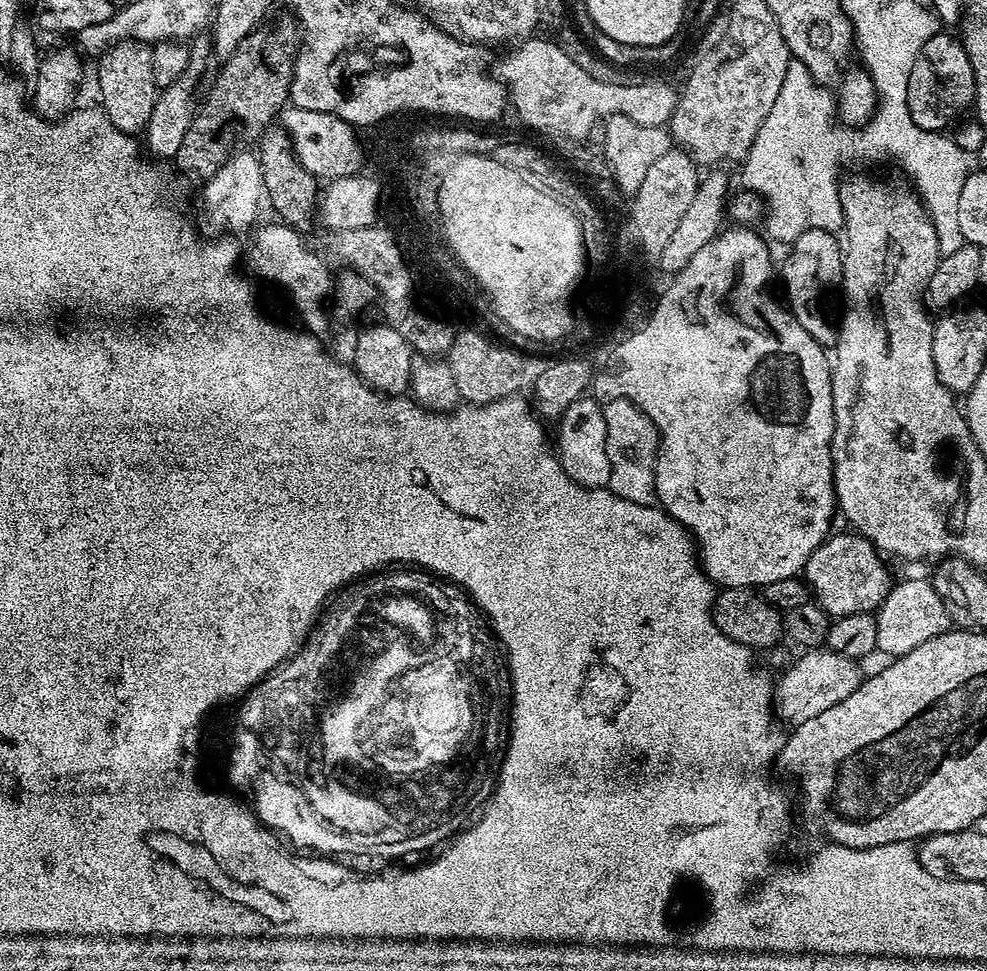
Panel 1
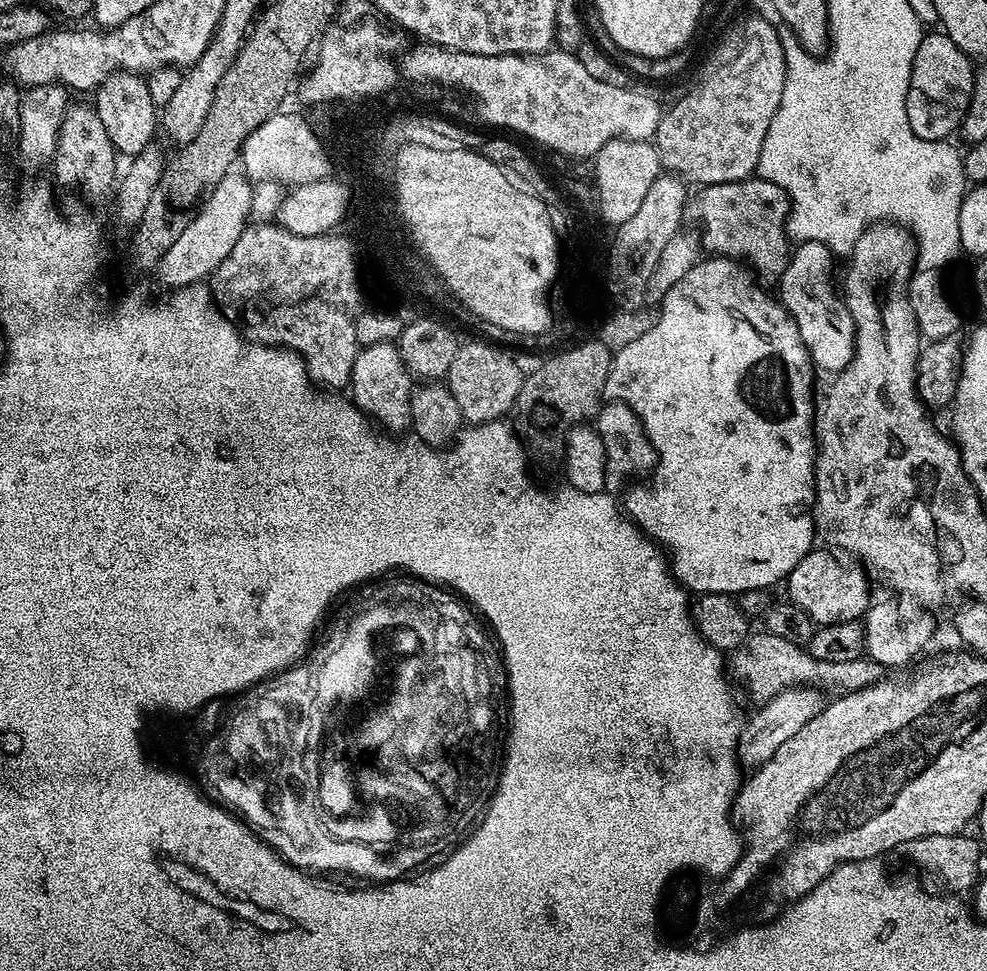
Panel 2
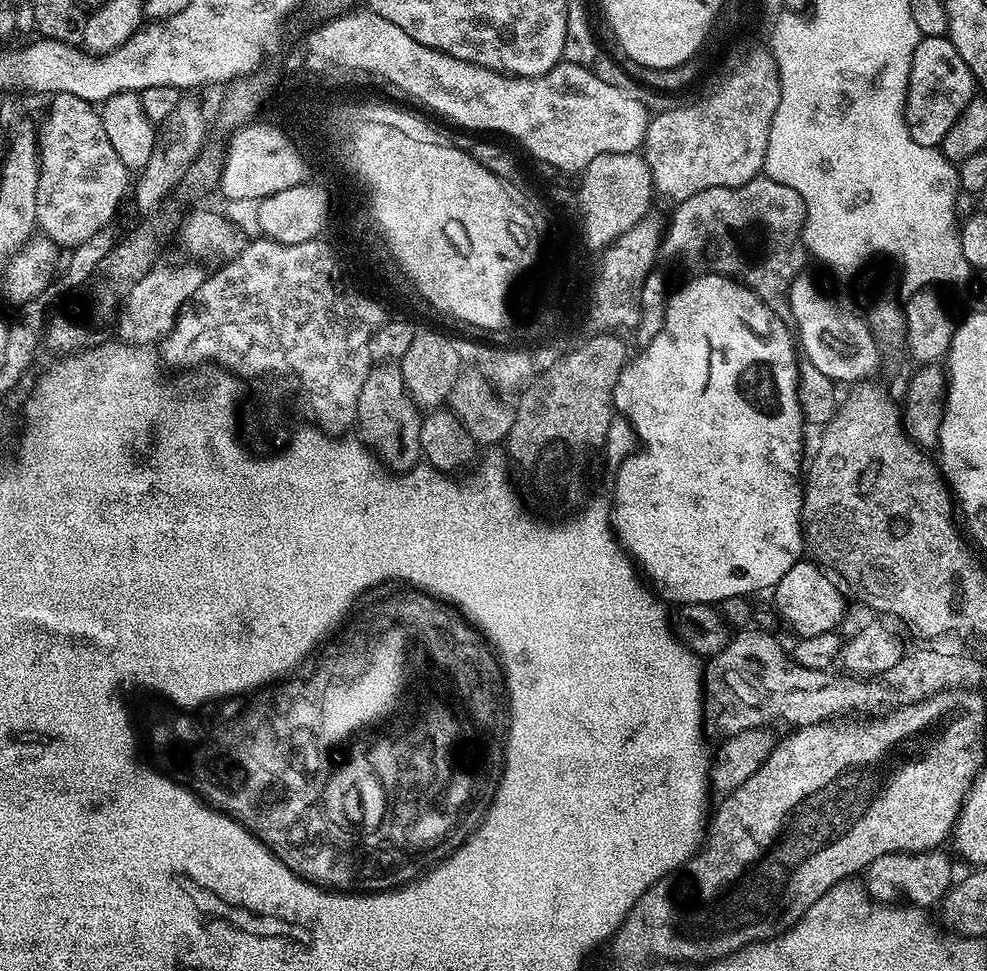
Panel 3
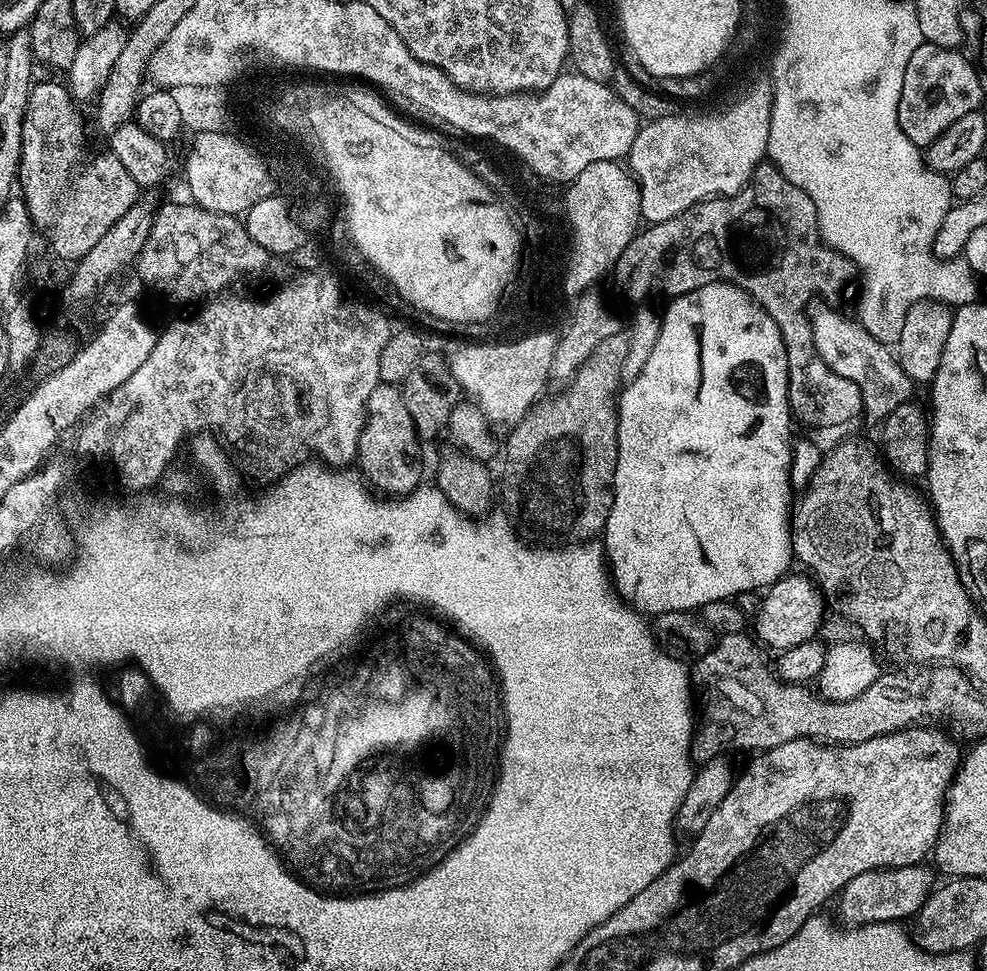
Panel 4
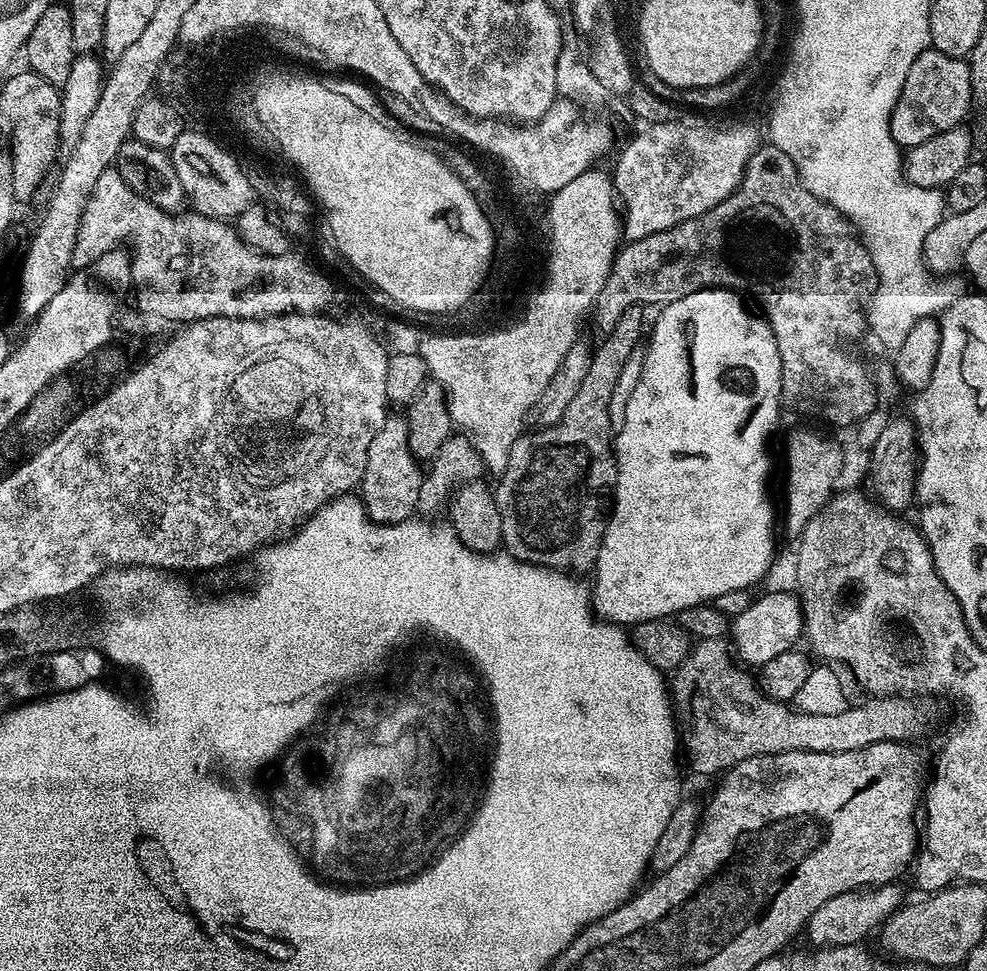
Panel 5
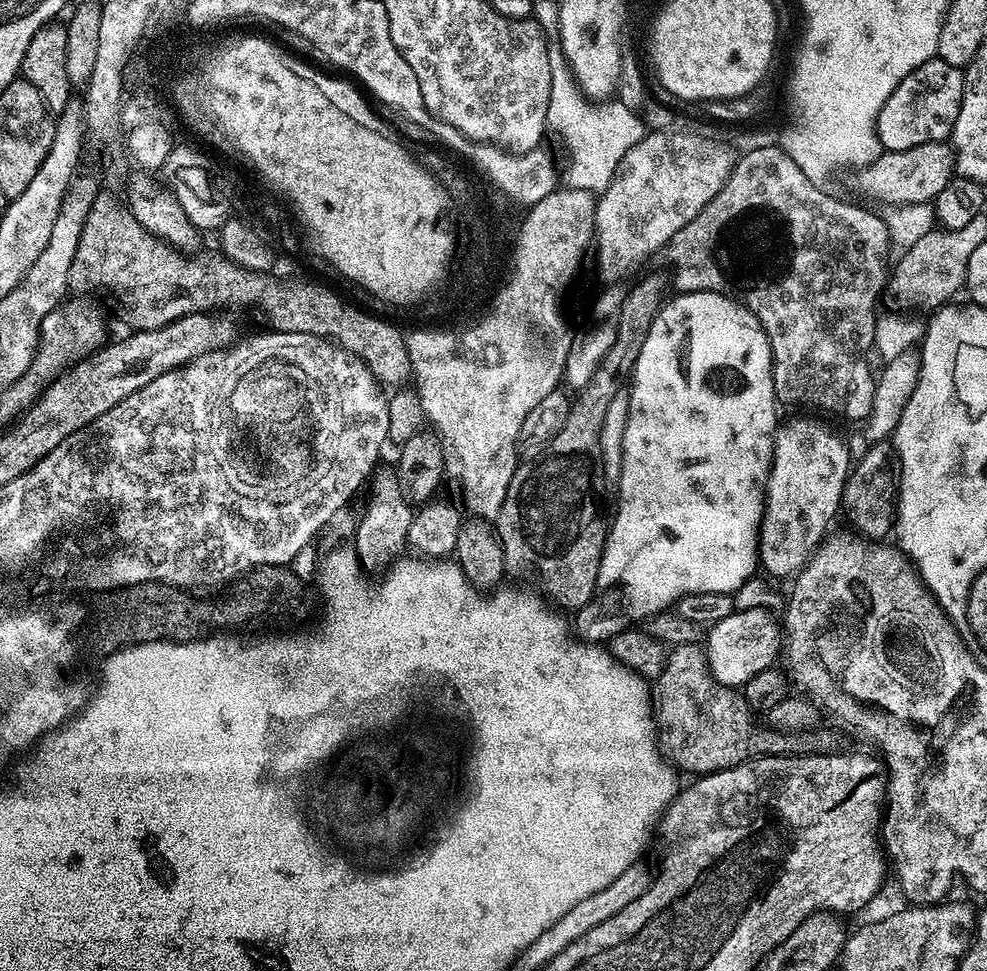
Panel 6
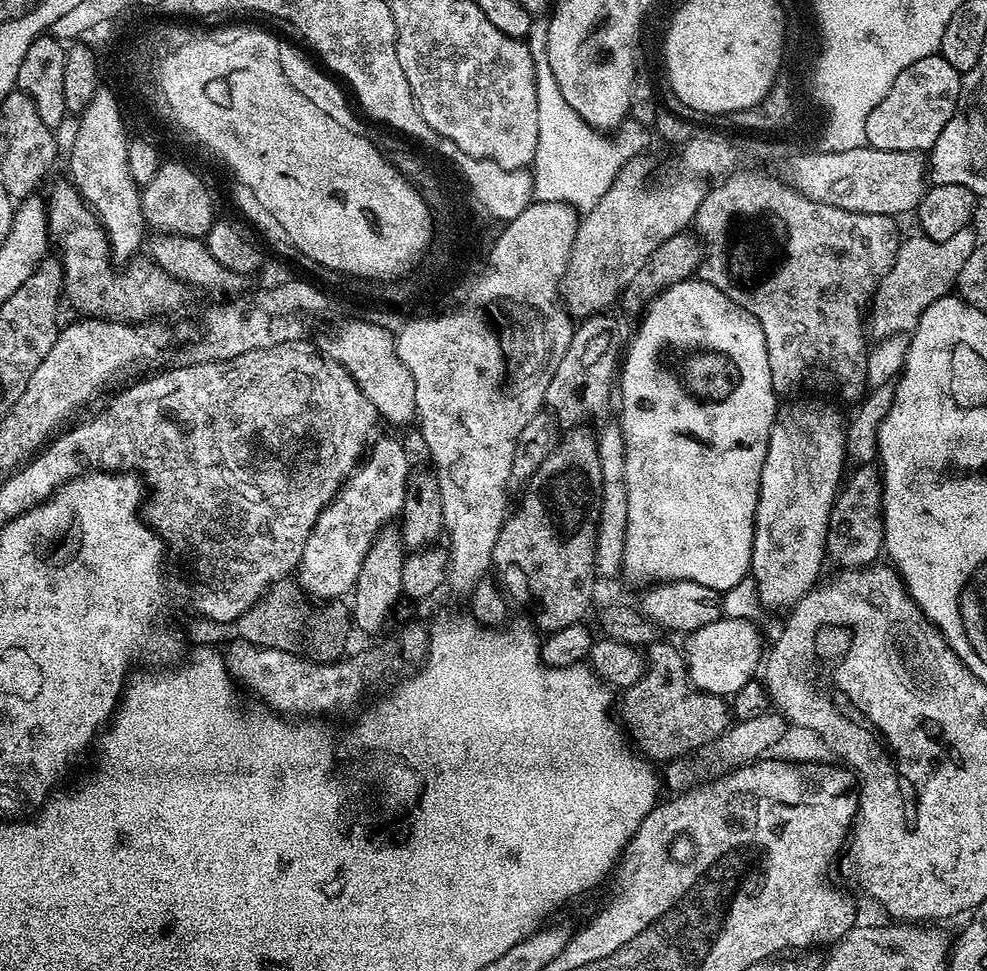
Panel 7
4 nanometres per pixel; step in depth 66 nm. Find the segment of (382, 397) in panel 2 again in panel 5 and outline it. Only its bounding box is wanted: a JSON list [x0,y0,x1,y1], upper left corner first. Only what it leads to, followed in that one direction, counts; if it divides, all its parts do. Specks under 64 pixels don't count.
[358,415,424,524]

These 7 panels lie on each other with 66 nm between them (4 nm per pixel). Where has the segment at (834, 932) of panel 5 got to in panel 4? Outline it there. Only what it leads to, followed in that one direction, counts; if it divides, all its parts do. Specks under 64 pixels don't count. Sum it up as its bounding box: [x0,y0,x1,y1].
[835,864,934,926]

